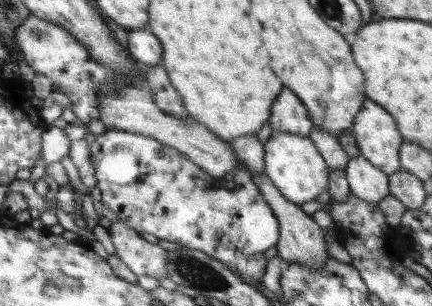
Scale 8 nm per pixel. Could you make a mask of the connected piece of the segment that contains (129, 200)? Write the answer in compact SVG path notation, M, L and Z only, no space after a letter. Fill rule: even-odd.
M106 130L90 143L90 163L94 165L97 187L101 190L98 206L107 206L116 213L118 221L142 234L148 232L158 239L176 242L198 249L224 263L238 278L257 289L265 273L264 252L279 242L279 219L265 201L251 174L244 169L236 172L234 189L220 188L222 180L210 178L201 166L196 166L183 152L159 139L126 130Z

